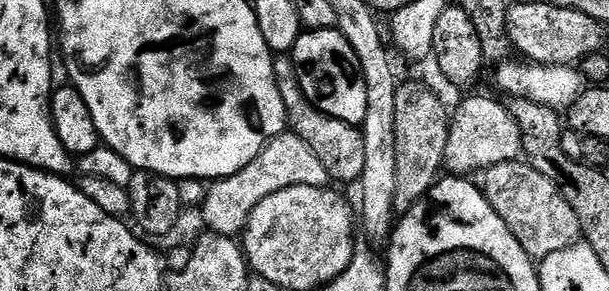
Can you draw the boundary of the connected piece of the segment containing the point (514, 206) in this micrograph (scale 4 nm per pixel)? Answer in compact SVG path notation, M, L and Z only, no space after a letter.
M525 160L500 162L481 170L480 188L486 201L531 258L541 259L555 250L573 245L582 237L575 213L558 193L558 186Z

